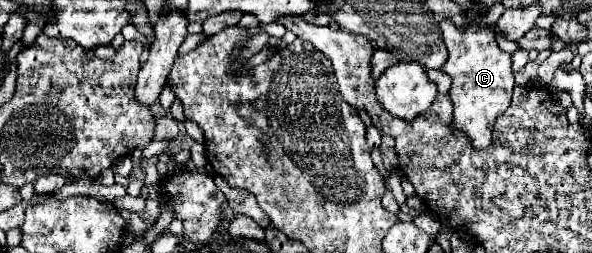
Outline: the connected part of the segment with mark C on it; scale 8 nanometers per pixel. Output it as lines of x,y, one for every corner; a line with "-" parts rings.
443,20
441,32
449,52
449,58
441,66
441,72
451,76
449,90
449,98
453,104
451,128
467,134
475,150
483,150
491,144
491,130
495,118
501,112
505,112
511,102
511,92
515,86
511,72
511,54
503,52
497,46
495,32
491,28
469,26
467,30
461,30
451,20

